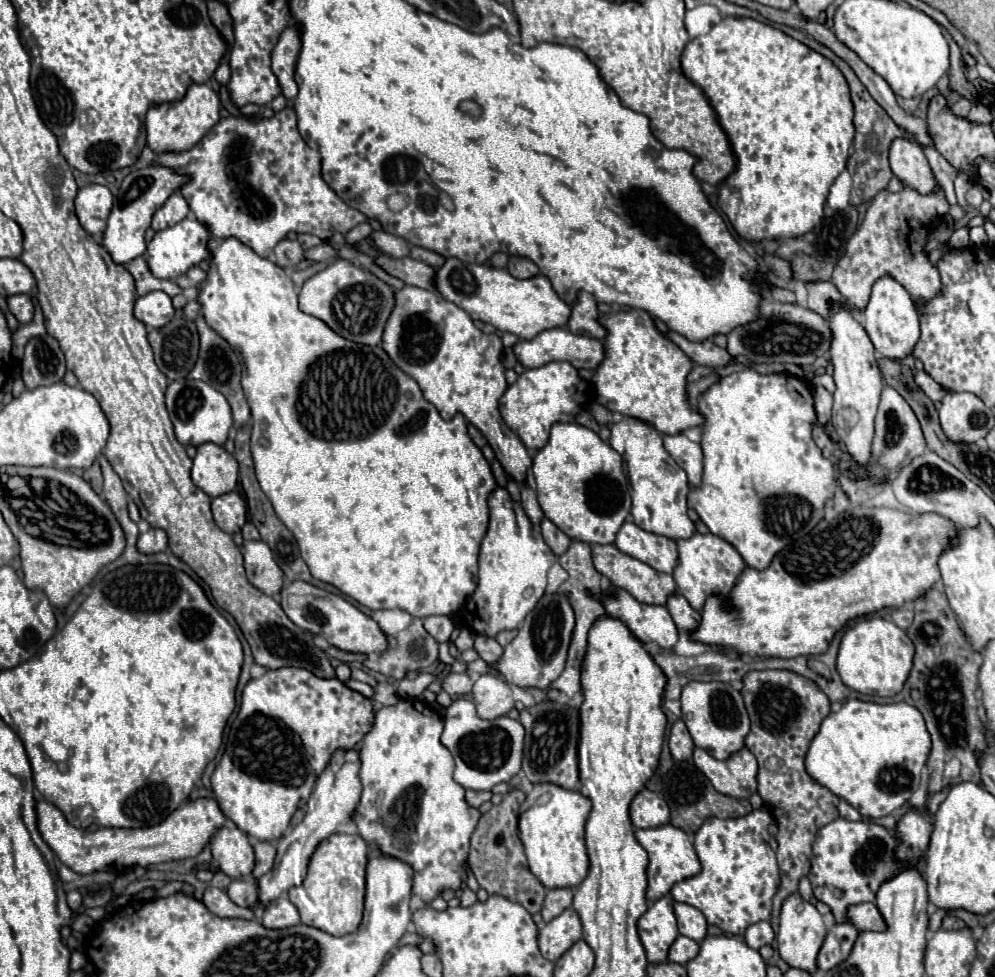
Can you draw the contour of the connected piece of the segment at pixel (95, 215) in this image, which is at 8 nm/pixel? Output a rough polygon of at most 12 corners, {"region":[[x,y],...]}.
{"region":[[104,185],[78,189],[74,209],[90,235],[102,237],[112,193]]}

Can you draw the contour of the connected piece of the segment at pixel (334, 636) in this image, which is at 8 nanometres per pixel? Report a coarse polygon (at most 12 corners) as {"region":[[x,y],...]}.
{"region":[[306,581],[280,591],[288,619],[334,647],[382,653],[378,623]]}

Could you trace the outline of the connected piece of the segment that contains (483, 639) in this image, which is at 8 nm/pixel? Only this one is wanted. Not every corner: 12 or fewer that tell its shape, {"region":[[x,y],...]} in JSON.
{"region":[[476,635],[474,649],[486,663],[500,657],[502,647],[486,635]]}

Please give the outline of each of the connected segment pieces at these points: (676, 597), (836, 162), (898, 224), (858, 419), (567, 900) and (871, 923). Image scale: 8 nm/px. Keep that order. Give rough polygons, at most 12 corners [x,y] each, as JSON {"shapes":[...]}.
{"shapes":[[[680,593],[668,597],[676,627],[690,633],[698,627],[700,613]],[[724,17],[686,45],[746,241],[806,235],[854,137],[838,67]],[[882,189],[832,281],[864,309],[872,281],[896,277],[914,301],[940,293],[926,219],[950,205]],[[832,311],[830,423],[860,467],[884,387],[874,345]],[[570,887],[548,889],[542,917],[550,921],[572,905]],[[874,903],[850,905],[848,923],[860,931],[884,931]]]}

